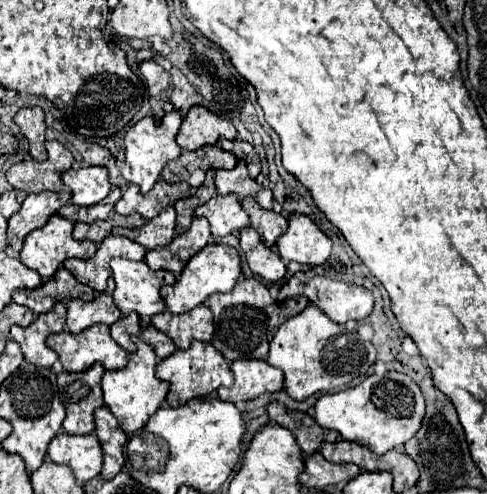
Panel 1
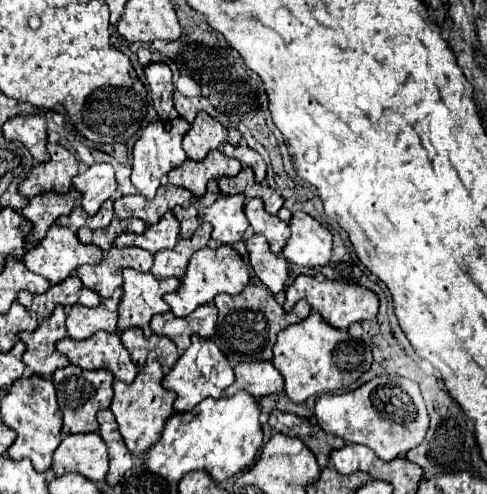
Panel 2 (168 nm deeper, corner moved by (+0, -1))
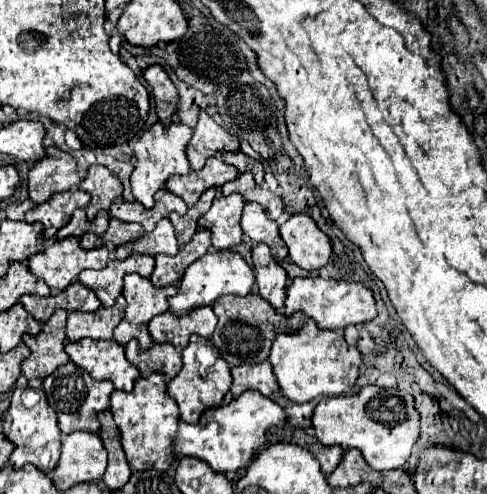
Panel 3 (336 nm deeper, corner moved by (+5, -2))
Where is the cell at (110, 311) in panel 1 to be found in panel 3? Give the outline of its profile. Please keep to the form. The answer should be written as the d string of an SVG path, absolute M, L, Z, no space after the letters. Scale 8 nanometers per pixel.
M119 296L113 306L99 308L95 312L71 312L67 318L67 338L71 342L77 342L81 338L99 338L99 340L111 340L113 328L117 322L121 322L121 314L125 312L125 298Z

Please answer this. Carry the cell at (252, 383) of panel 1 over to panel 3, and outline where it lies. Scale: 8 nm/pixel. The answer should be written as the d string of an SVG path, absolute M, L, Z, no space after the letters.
M261 362L253 366L241 364L231 368L231 374L233 374L233 386L231 386L233 396L239 396L245 390L259 390L263 396L271 396L279 390L279 384L275 380L269 362Z

